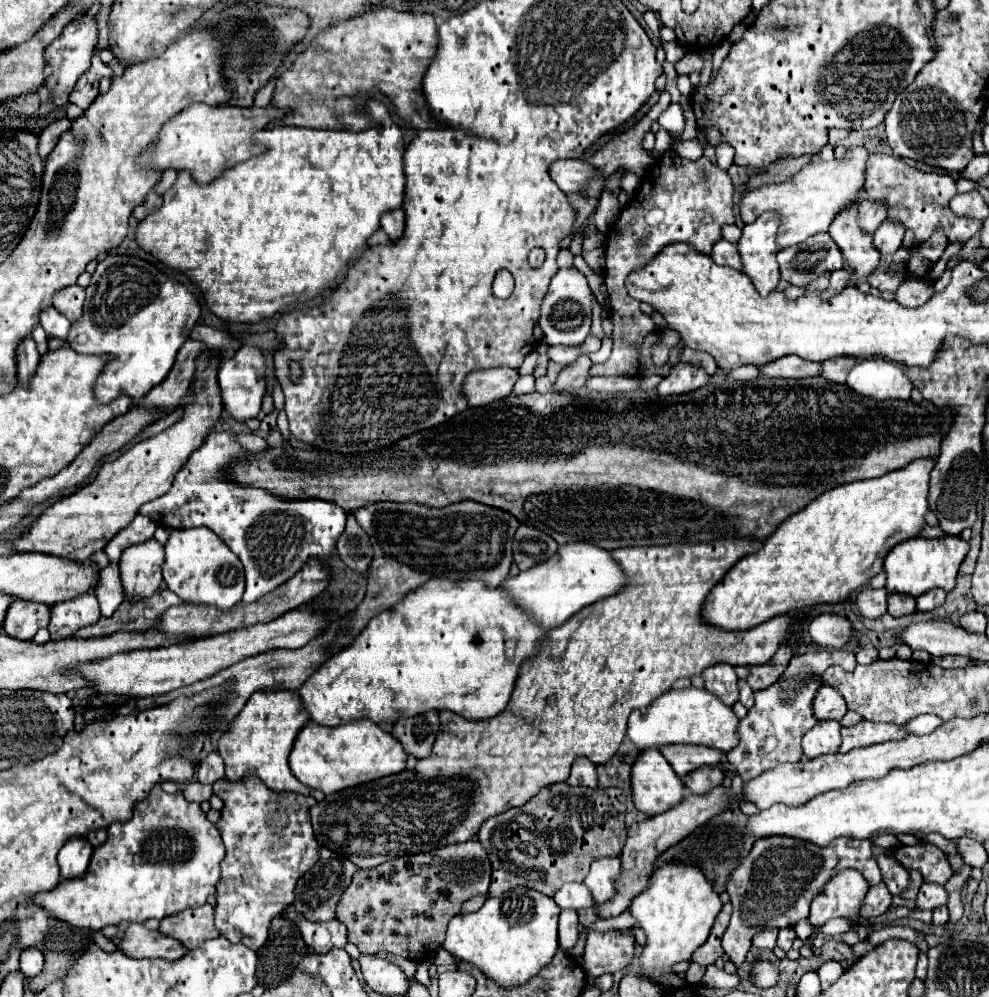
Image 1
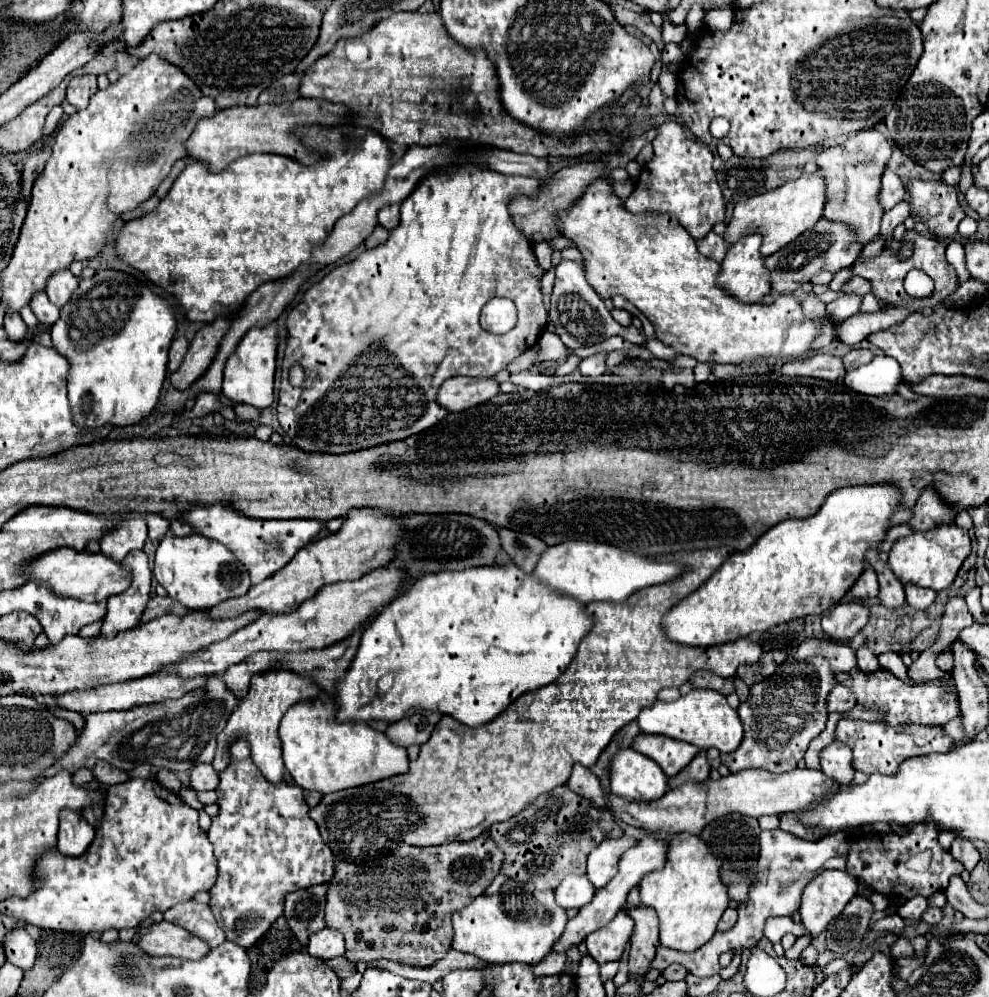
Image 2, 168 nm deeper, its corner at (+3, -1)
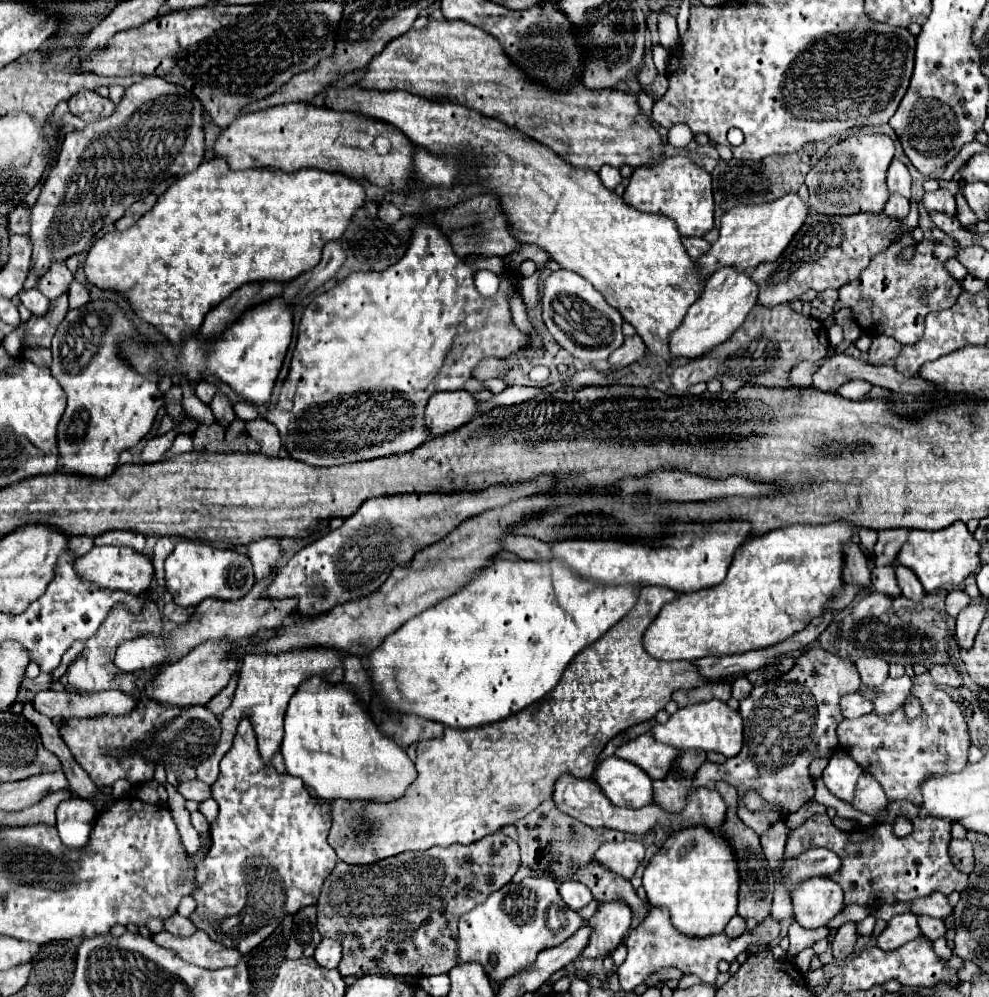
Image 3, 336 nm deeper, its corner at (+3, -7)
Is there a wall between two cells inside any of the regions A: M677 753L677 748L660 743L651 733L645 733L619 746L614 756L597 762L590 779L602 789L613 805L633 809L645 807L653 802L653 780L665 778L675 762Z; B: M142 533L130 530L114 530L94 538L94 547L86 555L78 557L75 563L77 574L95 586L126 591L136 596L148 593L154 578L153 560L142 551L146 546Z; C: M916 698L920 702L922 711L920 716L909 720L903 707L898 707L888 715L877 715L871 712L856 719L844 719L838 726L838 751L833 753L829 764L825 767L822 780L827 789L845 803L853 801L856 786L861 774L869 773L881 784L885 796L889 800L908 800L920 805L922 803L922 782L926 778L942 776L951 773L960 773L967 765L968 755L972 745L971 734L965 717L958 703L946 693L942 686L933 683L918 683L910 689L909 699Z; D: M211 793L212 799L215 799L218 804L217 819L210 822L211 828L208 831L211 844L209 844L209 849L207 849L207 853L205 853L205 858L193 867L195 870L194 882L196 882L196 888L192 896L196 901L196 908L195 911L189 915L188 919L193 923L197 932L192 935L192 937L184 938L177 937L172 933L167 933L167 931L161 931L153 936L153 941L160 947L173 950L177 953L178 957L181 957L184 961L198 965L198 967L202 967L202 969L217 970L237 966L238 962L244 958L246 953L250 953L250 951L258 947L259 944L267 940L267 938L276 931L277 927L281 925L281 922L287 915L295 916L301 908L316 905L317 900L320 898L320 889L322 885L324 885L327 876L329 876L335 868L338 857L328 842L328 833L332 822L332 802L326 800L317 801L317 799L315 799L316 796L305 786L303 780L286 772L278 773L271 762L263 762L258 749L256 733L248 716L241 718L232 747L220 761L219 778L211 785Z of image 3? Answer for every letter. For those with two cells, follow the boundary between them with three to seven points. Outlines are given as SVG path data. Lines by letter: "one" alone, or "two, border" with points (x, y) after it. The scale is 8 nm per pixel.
A: two, border (614, 756), (633, 762), (653, 779)
B: two, border (94, 546), (126, 545), (141, 552)
C: two, border (838, 748), (840, 747), (844, 750), (863, 771)
D: two, border (197, 930), (201, 929), (212, 940), (221, 942), (228, 947), (236, 948), (244, 955)

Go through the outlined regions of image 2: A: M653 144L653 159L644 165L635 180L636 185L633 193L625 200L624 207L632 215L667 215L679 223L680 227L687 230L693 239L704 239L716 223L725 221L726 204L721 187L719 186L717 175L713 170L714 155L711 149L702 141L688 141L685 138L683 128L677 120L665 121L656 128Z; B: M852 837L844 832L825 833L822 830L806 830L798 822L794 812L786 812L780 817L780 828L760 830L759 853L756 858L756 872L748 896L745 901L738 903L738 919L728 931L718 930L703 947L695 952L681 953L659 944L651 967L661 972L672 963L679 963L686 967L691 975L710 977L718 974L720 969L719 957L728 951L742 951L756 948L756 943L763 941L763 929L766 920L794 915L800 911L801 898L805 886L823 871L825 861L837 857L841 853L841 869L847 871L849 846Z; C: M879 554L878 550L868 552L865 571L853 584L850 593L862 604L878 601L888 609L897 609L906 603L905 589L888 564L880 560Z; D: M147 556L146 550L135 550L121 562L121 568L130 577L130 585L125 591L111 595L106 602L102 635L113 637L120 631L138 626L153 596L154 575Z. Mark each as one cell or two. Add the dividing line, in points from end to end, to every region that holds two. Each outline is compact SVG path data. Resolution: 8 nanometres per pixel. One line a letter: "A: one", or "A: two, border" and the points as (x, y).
A: one
B: two, border (780, 828), (806, 839), (817, 838), (823, 835)
C: two, border (868, 564), (876, 572), (879, 586), (877, 600)
D: one

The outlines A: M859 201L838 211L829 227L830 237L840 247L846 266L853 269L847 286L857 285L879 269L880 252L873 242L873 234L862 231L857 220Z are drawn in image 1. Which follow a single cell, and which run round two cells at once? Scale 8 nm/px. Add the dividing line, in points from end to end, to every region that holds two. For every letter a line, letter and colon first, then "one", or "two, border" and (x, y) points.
A: one

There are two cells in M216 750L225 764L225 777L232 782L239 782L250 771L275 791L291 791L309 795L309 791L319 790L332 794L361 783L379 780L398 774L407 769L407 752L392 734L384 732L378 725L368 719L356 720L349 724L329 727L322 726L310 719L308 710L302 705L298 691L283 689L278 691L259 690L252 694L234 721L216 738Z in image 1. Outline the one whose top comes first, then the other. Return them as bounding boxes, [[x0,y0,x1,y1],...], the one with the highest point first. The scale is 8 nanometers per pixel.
[[215,690,311,795],[289,719,407,794]]

